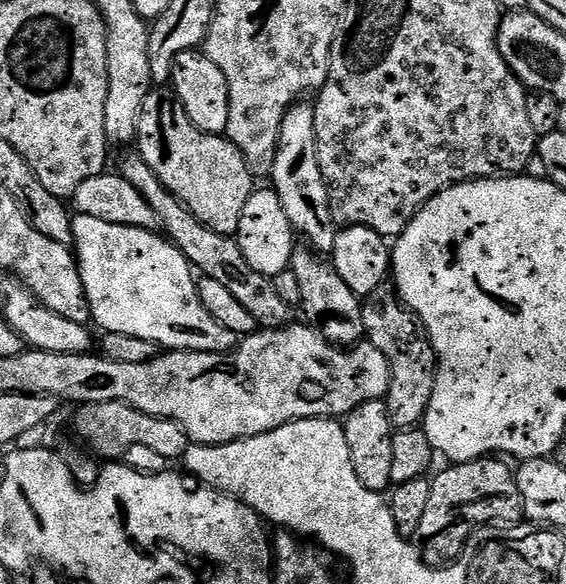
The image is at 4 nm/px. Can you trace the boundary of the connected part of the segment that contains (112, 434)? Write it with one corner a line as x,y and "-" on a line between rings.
124,402
83,404
75,412
78,412
74,416
75,434
87,444
85,447
95,457
106,462
121,461
128,454
128,450
132,450
132,446
145,446
162,455
167,462
181,461
192,443
176,421
166,420
163,416
144,414

